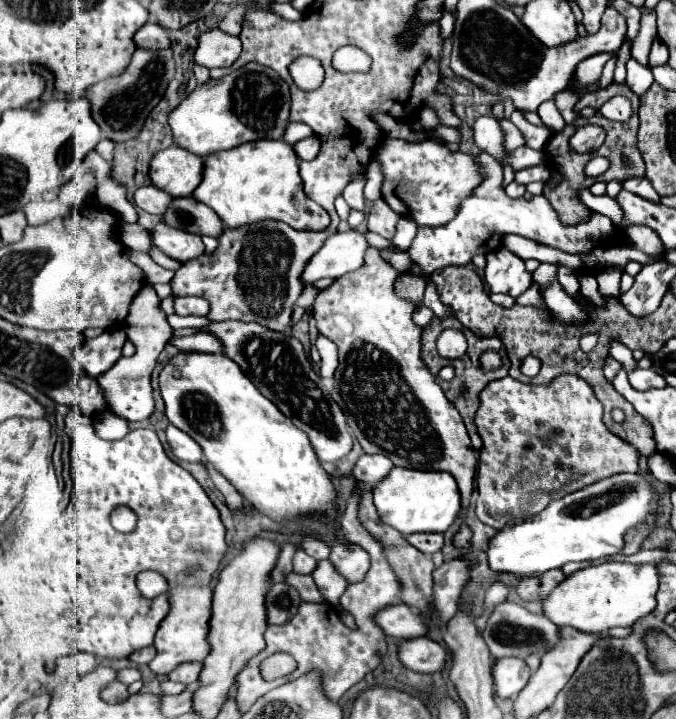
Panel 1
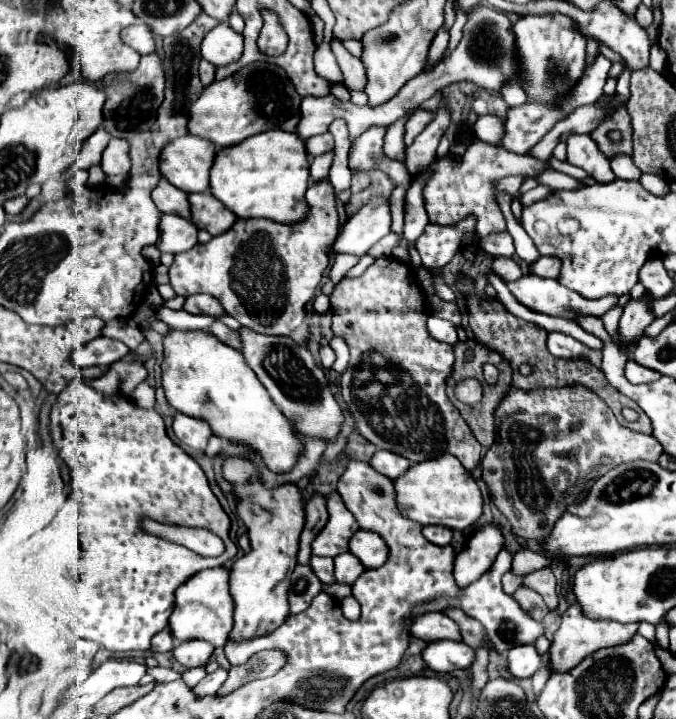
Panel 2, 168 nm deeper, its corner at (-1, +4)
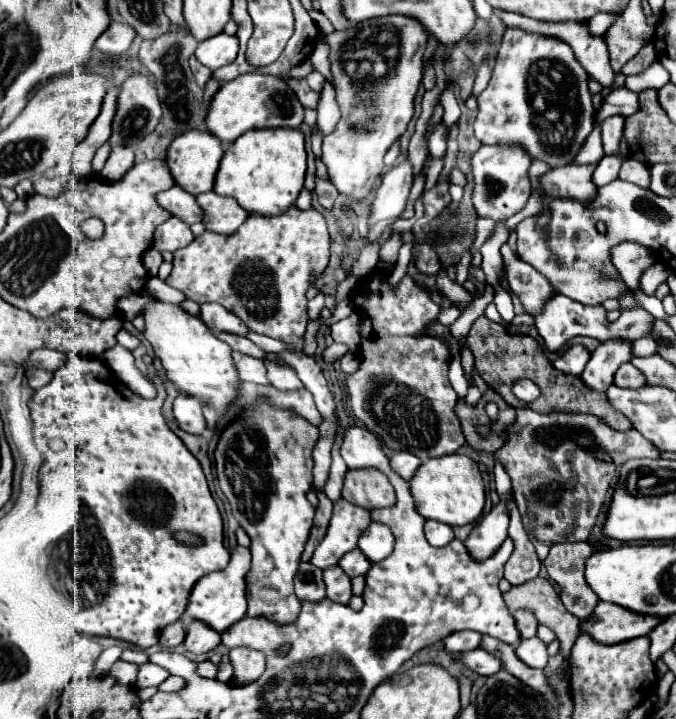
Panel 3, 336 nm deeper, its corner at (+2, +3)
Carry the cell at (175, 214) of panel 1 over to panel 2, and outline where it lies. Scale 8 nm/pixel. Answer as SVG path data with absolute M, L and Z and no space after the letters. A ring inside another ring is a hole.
M200 192L200 194L190 194L190 204L192 204L192 216L190 220L202 228L208 230L212 236L222 234L236 222L236 214L228 212L228 208L212 196L212 192Z

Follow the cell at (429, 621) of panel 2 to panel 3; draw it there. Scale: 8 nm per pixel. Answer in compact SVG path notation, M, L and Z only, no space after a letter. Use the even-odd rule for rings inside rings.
M461 631L461 633L451 633L451 637L445 637L443 645L445 645L447 653L455 655L455 653L463 653L463 651L479 647L479 641L481 641L481 633Z

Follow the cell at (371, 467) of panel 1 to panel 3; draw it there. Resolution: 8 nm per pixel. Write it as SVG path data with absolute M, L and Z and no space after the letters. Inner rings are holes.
M399 451L391 457L391 465L393 465L393 471L399 473L399 477L405 477L407 481L413 477L415 469L419 467L419 459L407 451Z

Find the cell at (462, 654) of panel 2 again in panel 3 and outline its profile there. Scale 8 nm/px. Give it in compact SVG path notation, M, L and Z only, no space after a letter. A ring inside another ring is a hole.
M477 647L469 653L455 655L455 661L461 663L465 669L471 669L477 675L483 675L483 677L489 677L489 675L497 673L499 667L501 667L501 661L497 657L493 657L491 653L487 653L485 649L481 649L481 647Z

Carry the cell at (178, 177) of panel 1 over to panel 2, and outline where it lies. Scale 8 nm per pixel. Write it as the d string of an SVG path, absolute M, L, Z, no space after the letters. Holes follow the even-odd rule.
M186 134L172 140L160 154L160 174L184 192L206 192L216 146L204 138Z

